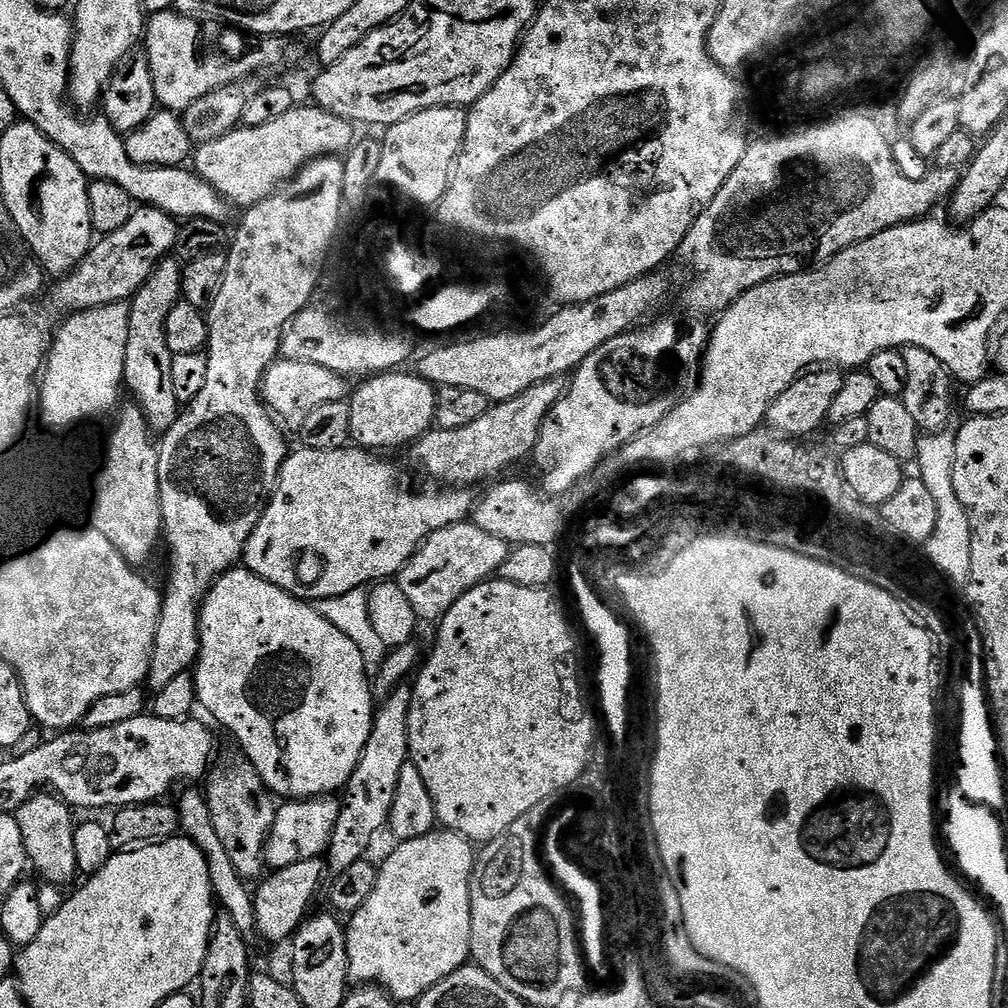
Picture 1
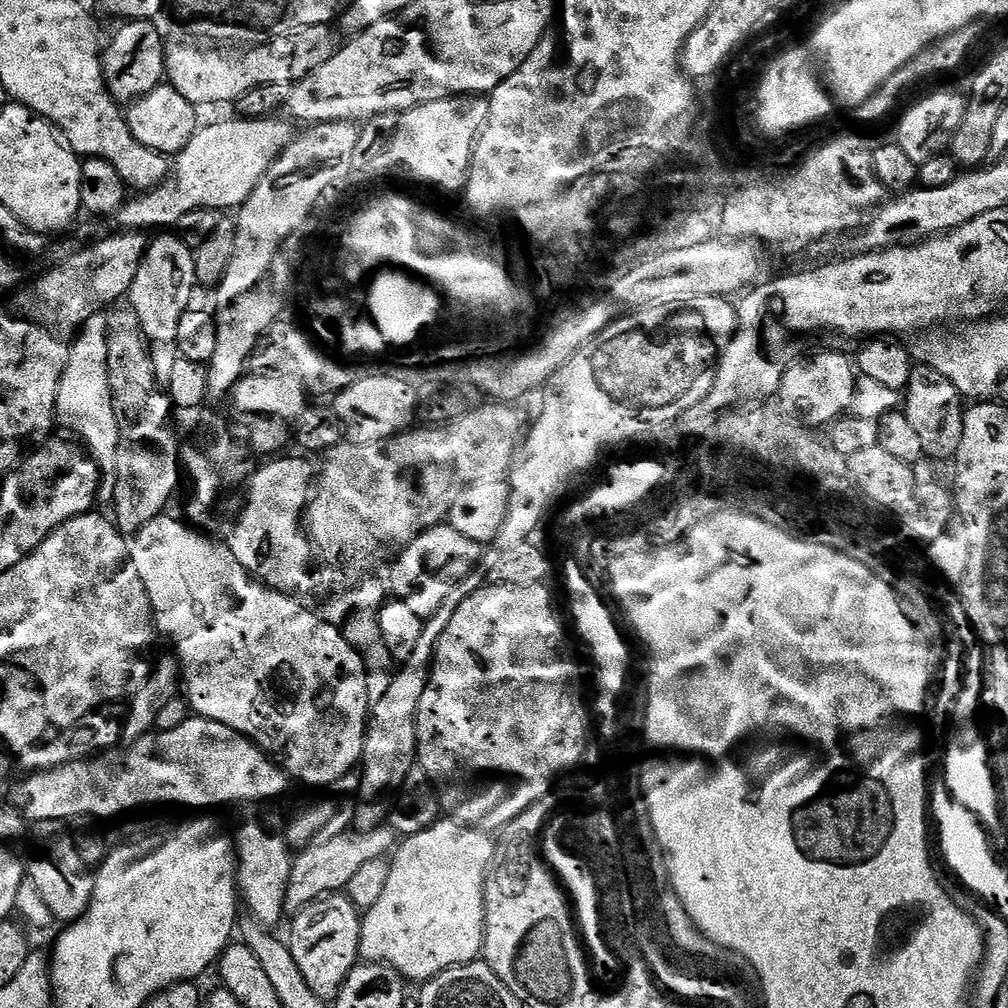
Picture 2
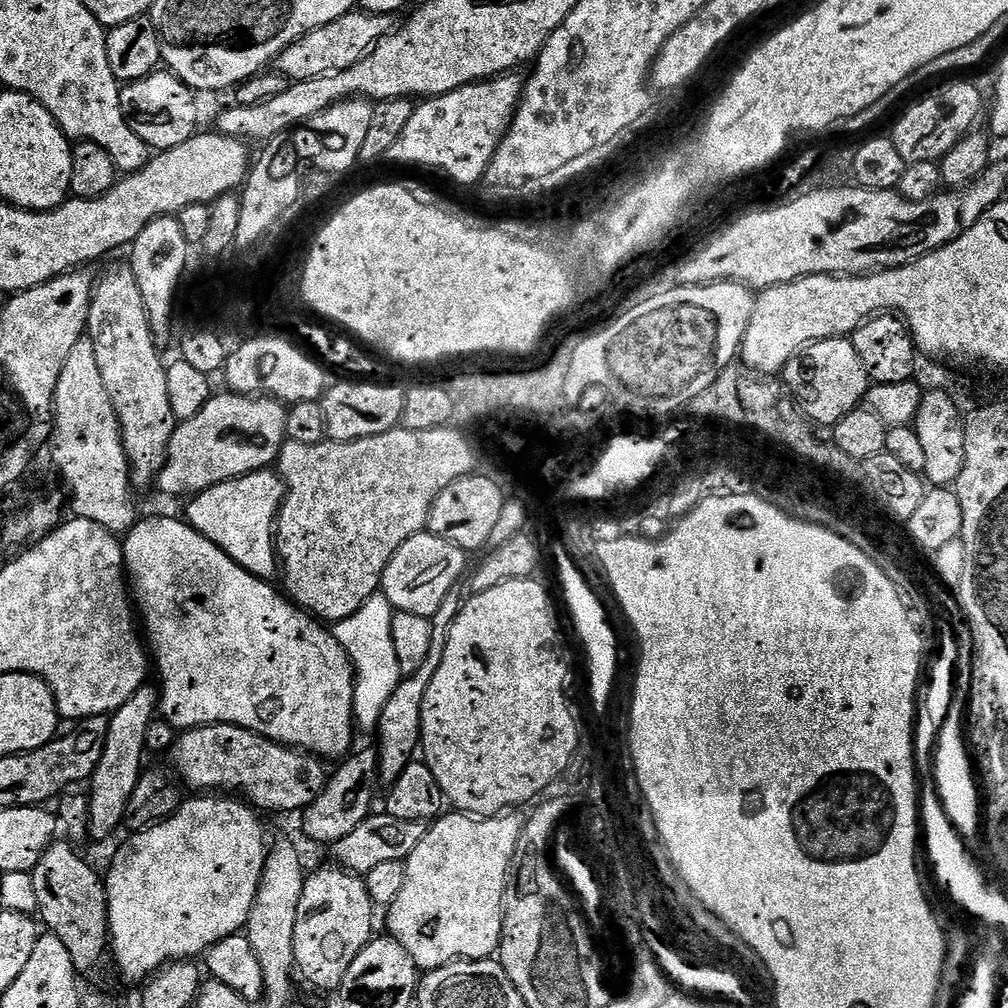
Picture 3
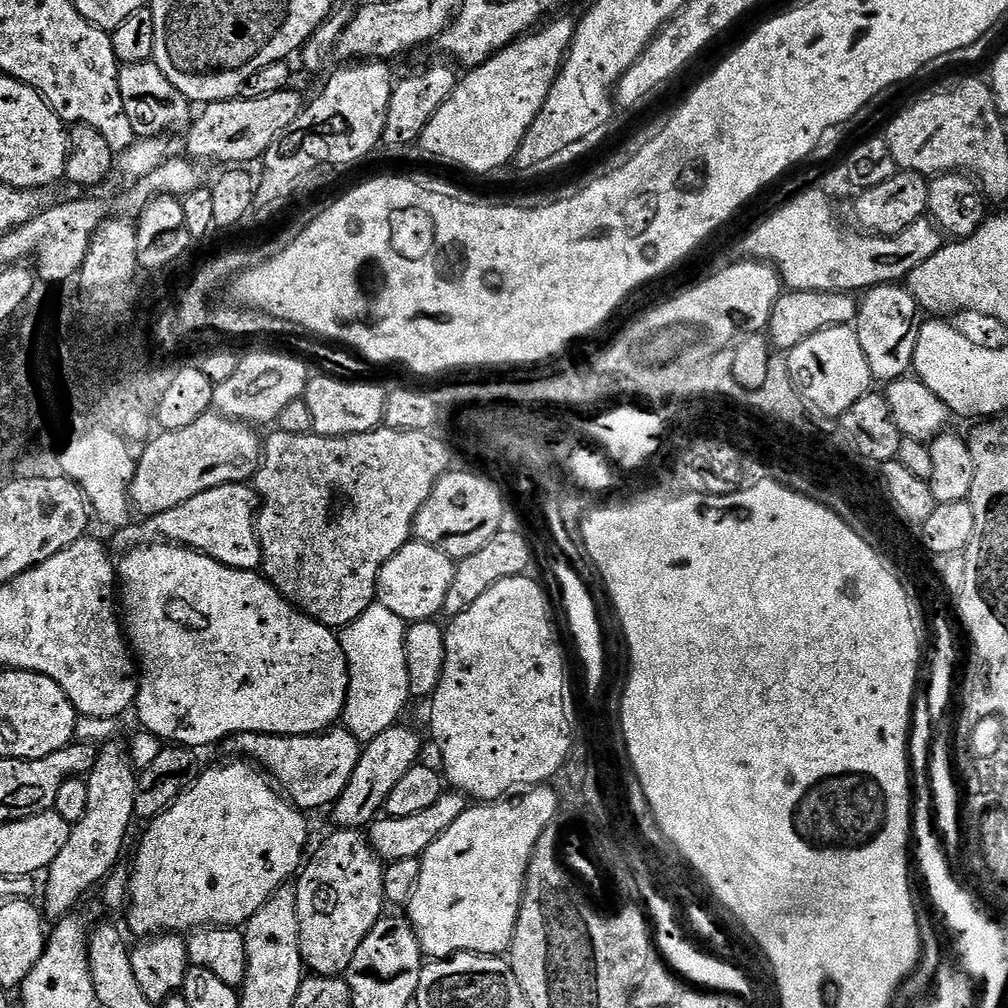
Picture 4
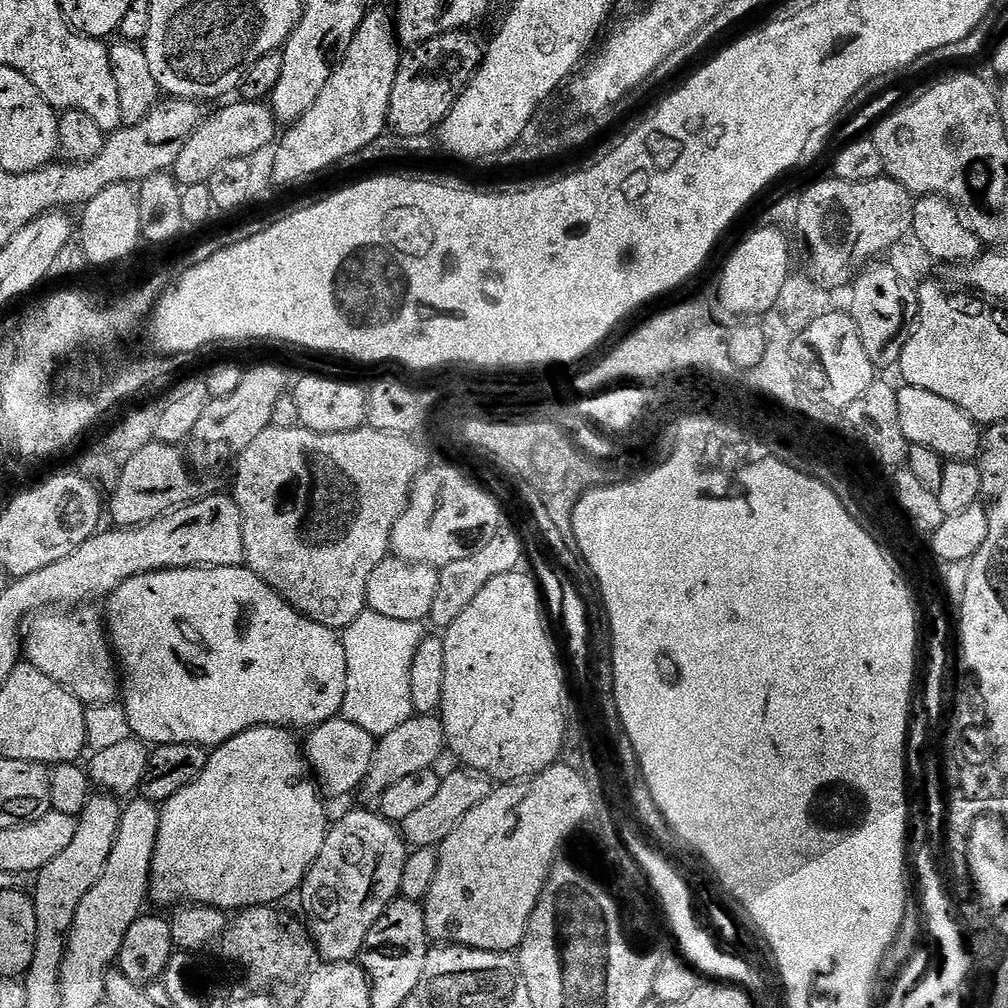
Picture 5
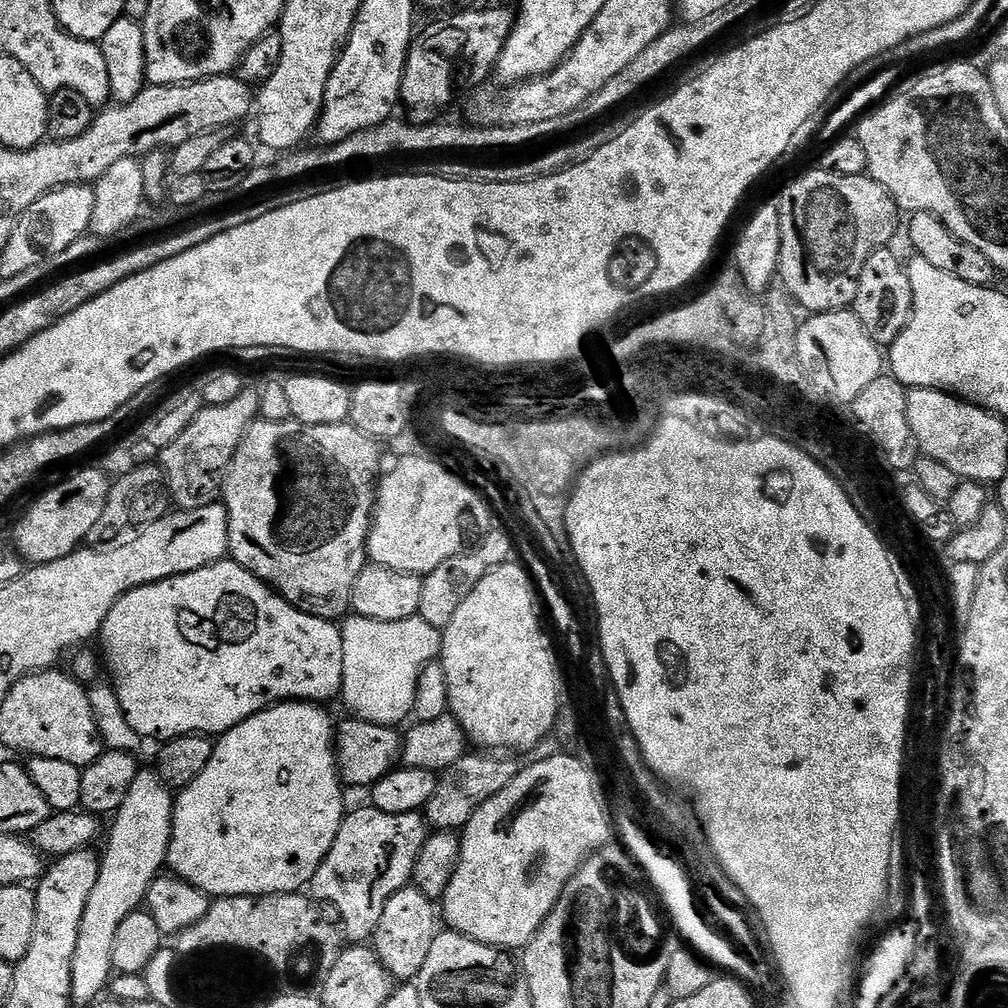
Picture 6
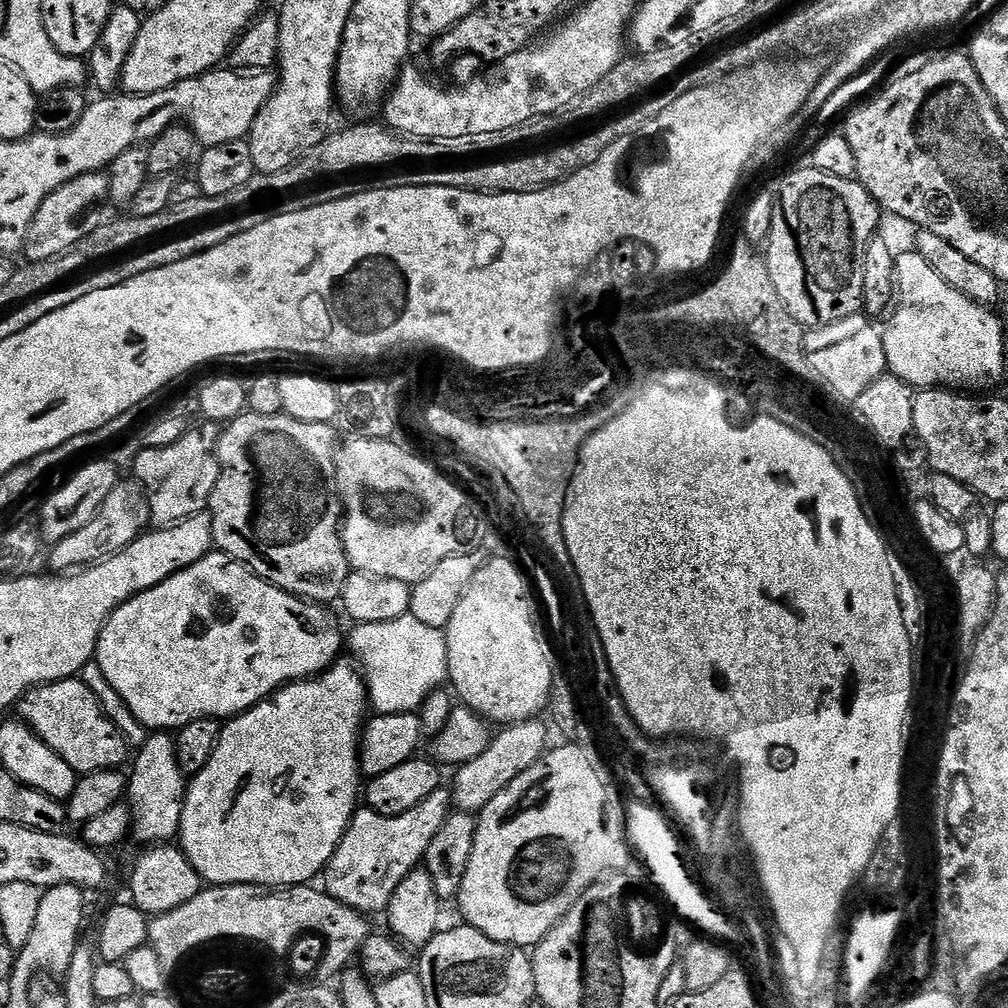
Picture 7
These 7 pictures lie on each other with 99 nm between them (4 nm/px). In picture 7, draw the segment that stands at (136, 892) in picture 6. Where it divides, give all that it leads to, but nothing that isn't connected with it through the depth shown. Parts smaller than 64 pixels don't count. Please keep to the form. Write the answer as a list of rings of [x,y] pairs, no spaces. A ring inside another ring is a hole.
[[[168,734],[149,735],[147,742],[135,753],[132,776],[126,780],[126,803],[132,809],[132,831],[140,846],[164,846],[179,837],[186,777],[178,766],[176,741]]]

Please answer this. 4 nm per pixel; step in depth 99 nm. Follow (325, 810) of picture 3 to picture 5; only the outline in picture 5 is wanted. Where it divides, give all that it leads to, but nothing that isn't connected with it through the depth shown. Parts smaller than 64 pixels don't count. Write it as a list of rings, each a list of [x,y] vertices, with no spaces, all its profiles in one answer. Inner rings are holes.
[[[413,714],[398,730],[390,730],[390,734],[379,737],[376,742],[376,753],[374,762],[370,764],[370,770],[366,774],[362,785],[362,793],[372,802],[379,801],[380,796],[394,782],[401,778],[407,778],[409,774],[418,774],[427,768],[435,769],[440,755],[445,755],[446,741],[444,738],[444,724],[439,715],[417,716]]]

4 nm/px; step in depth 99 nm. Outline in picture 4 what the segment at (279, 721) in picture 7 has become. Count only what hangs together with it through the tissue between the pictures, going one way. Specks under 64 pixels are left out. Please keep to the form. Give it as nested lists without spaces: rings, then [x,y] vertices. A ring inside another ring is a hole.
[[[248,762],[240,763],[244,764],[220,764],[217,768],[206,769],[205,772],[203,769],[197,775],[192,787],[183,792],[162,815],[156,817],[145,827],[148,829],[145,830],[144,837],[141,838],[140,845],[136,848],[136,861],[133,862],[132,868],[130,867],[130,879],[126,889],[130,897],[130,903],[126,908],[128,928],[132,932],[137,932],[137,937],[151,938],[157,934],[188,934],[193,930],[209,926],[222,928],[243,926],[277,890],[285,887],[297,875],[306,856],[304,847],[308,844],[308,824],[304,821],[305,813],[291,800],[281,795],[274,787],[273,781],[259,767]]]

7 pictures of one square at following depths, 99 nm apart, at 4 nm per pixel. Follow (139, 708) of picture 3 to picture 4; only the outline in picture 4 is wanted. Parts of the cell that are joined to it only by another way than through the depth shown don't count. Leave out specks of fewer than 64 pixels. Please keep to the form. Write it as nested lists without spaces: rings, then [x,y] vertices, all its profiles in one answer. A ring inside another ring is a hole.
[[[123,739],[109,740],[97,751],[96,764],[86,779],[90,790],[86,798],[86,814],[82,814],[80,821],[72,825],[66,846],[62,846],[58,858],[54,858],[54,862],[46,869],[48,881],[42,884],[42,908],[52,918],[69,915],[73,911],[72,906],[83,898],[84,892],[90,891],[96,883],[97,887],[121,863],[124,839],[136,816],[134,798],[138,772],[128,759],[128,749]]]

